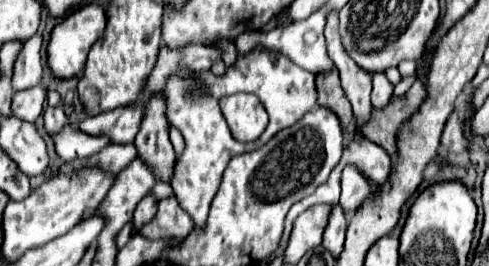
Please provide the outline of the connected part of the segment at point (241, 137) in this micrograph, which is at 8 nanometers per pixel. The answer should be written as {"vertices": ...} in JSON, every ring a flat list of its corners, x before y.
{"vertices":[[253,94,225,96,221,98,220,107,233,136,239,142,253,142,267,128,267,112]]}

